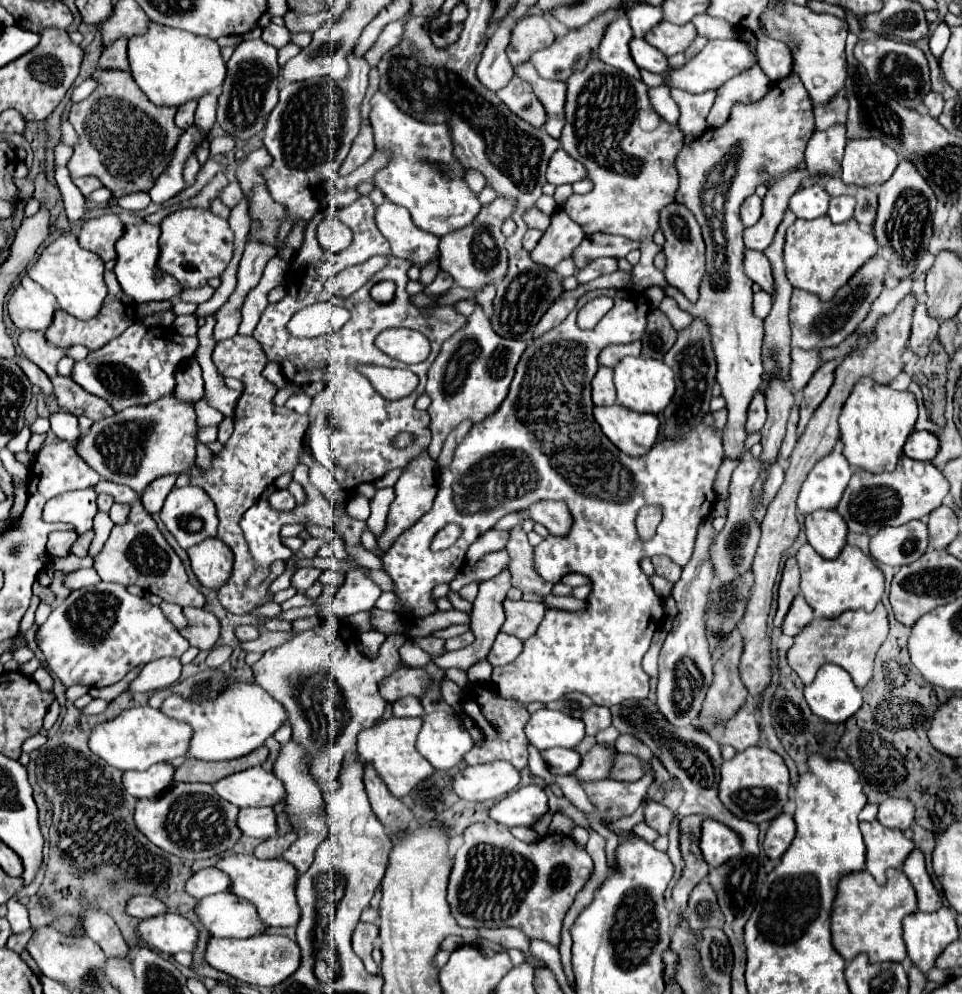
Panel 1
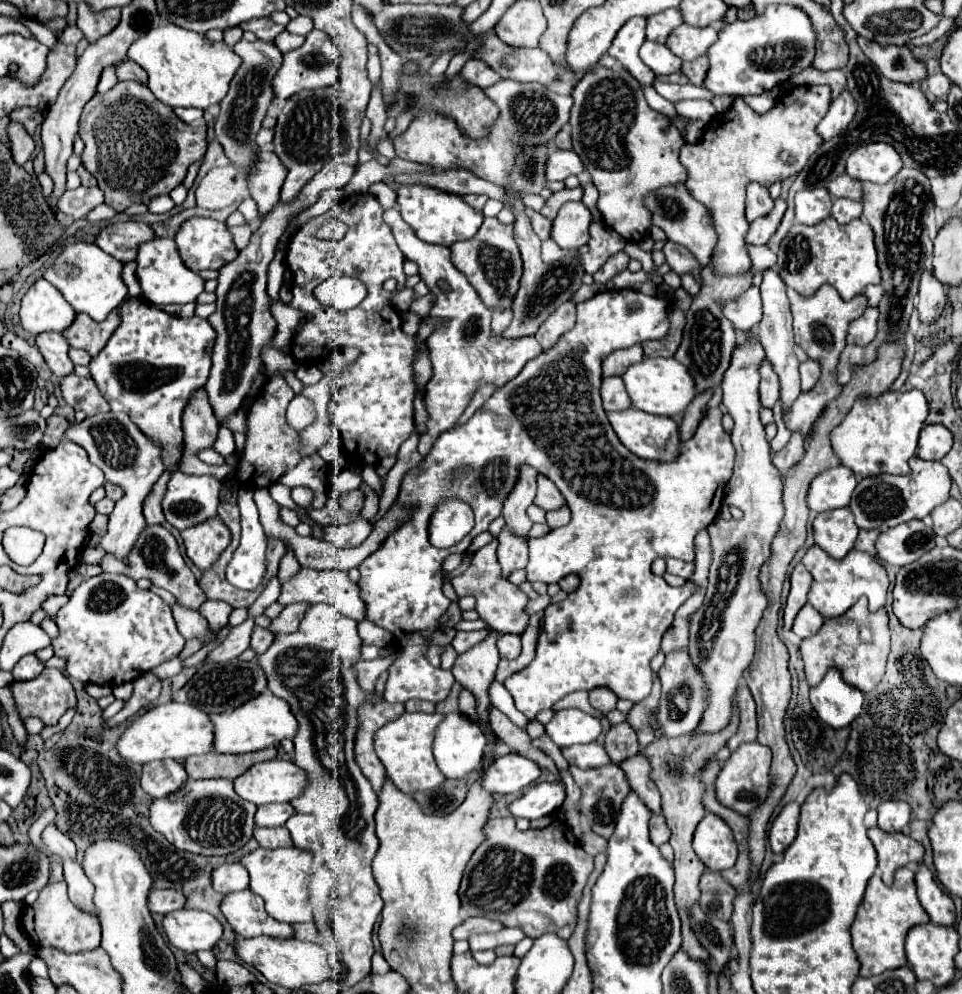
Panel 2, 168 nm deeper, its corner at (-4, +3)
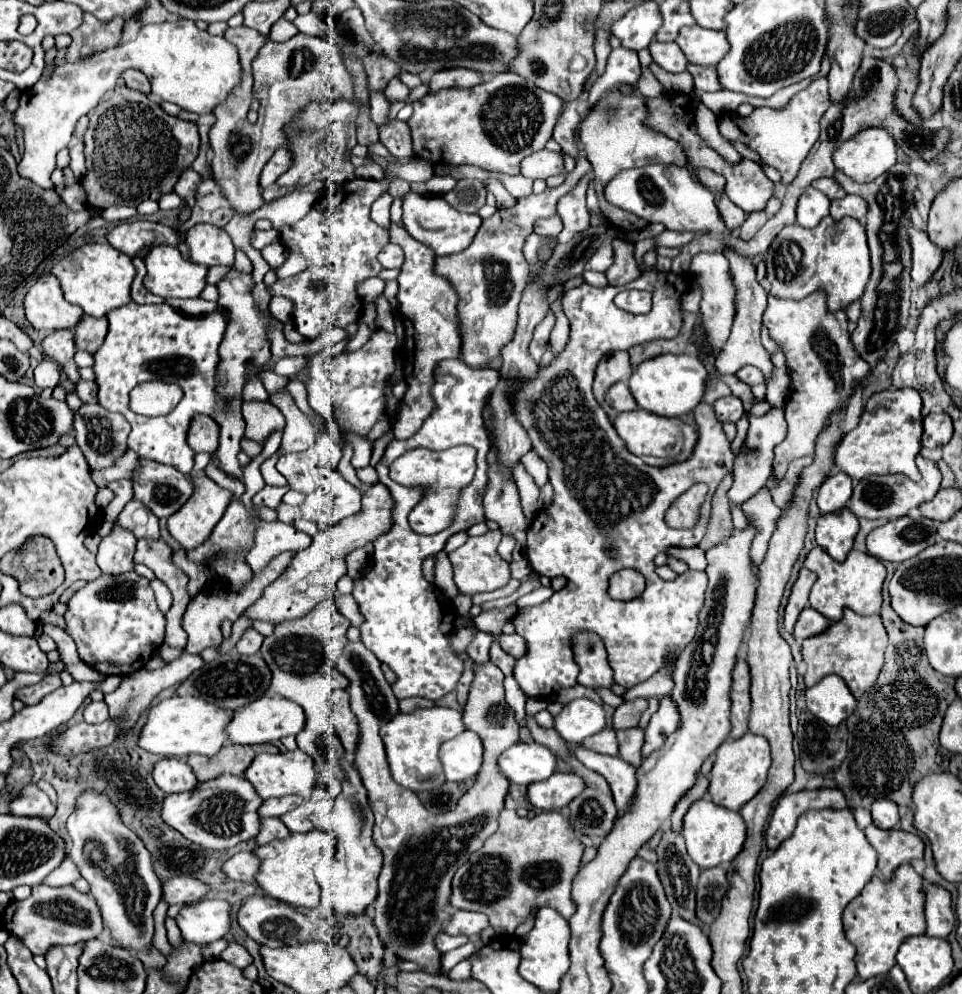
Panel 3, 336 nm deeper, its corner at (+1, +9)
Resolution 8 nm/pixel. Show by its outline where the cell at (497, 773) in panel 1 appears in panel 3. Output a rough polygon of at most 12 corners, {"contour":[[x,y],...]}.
{"contour":[[519,742],[501,754],[515,784],[547,780],[557,756],[543,744]]}

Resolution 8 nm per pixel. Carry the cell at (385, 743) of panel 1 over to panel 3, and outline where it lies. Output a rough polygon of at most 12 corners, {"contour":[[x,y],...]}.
{"contour":[[447,706],[397,714],[381,728],[393,780],[443,786],[443,742],[465,732]]}

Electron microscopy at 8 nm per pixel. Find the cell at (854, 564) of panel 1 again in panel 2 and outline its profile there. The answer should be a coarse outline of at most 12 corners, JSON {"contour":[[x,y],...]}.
{"contour":[[822,548],[802,562],[814,578],[808,602],[824,618],[842,616],[860,596],[884,606],[888,574],[874,556],[842,560]]}

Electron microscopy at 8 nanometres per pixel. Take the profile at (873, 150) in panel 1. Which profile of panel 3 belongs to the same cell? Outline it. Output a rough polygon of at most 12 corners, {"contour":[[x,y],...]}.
{"contour":[[865,128],[833,152],[855,182],[871,182],[897,162],[895,140]]}

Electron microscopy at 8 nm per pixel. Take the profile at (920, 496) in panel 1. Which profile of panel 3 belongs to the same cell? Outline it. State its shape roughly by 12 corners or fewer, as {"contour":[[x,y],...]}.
{"contour":[[917,456],[921,480],[901,474],[857,482],[857,518],[905,516],[941,488],[933,460]]}

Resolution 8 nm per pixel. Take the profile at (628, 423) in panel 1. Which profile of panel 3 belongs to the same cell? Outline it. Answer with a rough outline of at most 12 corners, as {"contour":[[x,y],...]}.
{"contour":[[647,410],[613,420],[649,466],[689,460],[697,428]]}

